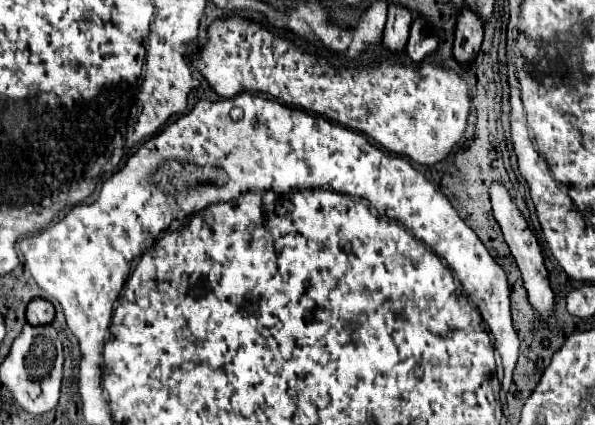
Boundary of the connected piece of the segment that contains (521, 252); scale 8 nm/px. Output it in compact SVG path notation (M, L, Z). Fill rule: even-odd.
M493 181L491 183L489 195L491 195L491 205L493 205L493 215L495 215L501 231L503 231L503 237L505 237L509 249L511 249L511 255L515 257L515 261L517 261L517 265L521 269L521 275L523 275L523 281L525 281L525 289L529 293L529 303L541 315L541 319L553 317L555 315L555 295L551 291L551 283L549 283L549 275L547 275L545 263L543 263L541 247L539 247L533 231L529 229L529 223L525 221L525 217L519 211L515 199L509 195L507 187L501 181Z

